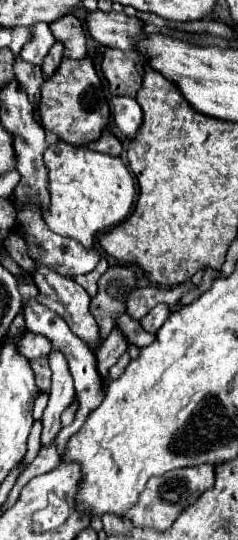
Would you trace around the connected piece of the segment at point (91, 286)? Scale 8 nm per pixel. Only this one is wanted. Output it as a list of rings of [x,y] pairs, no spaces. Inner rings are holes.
[[[100,259],[100,263],[94,267],[94,271],[90,271],[90,273],[86,273],[86,275],[82,275],[82,277],[74,277],[74,281],[78,281],[78,285],[82,285],[90,297],[94,297],[94,293],[96,293],[96,283],[98,283],[98,279],[104,275],[106,269],[108,269],[106,259]]]

